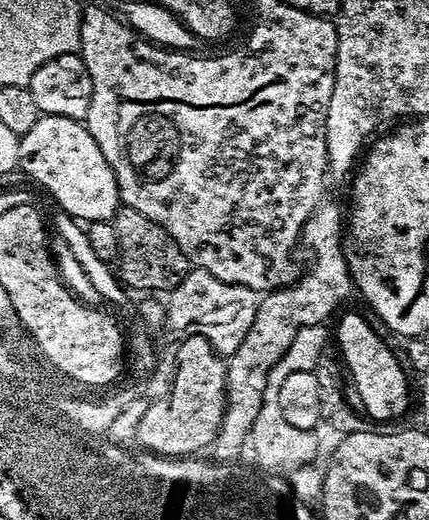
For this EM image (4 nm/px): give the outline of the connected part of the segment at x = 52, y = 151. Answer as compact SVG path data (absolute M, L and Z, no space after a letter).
M45 114L19 139L19 169L25 170L38 185L45 186L59 209L84 224L107 222L116 217L122 205L116 177L83 121Z

